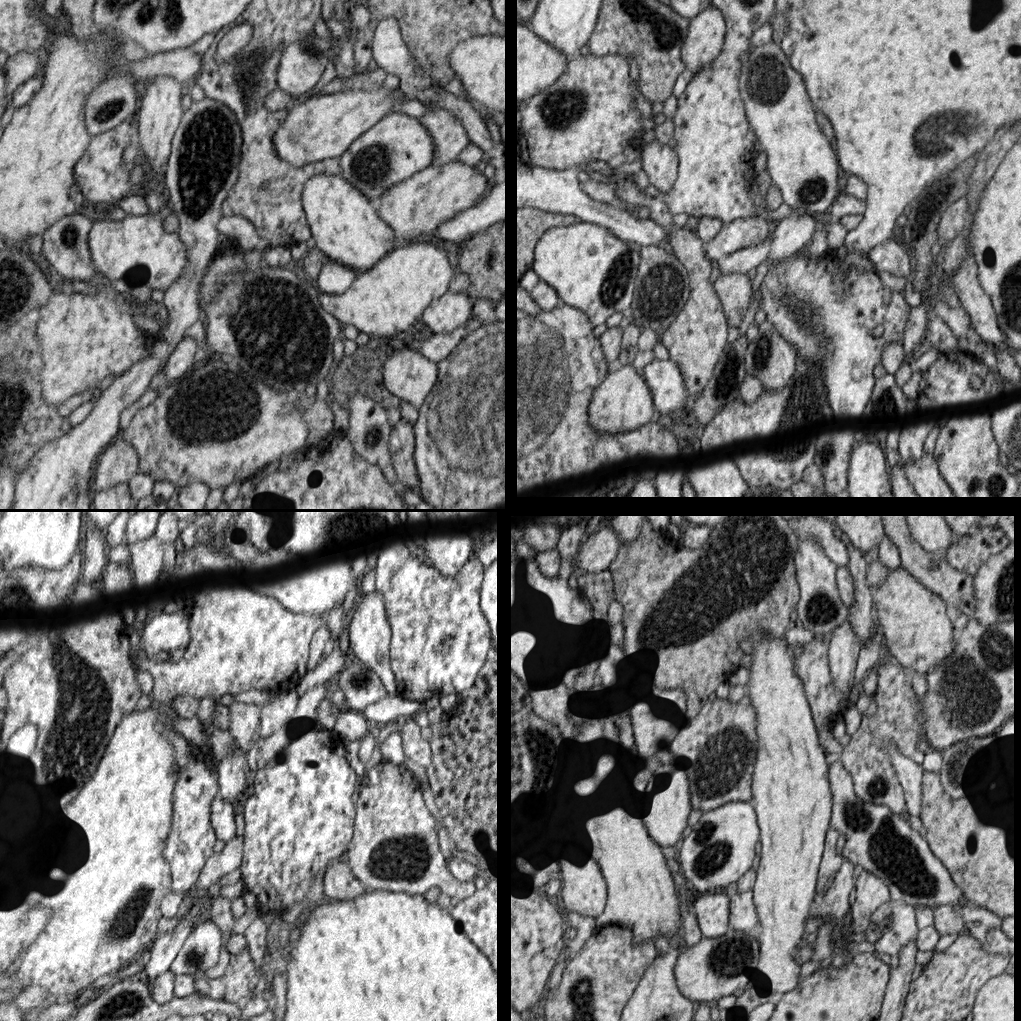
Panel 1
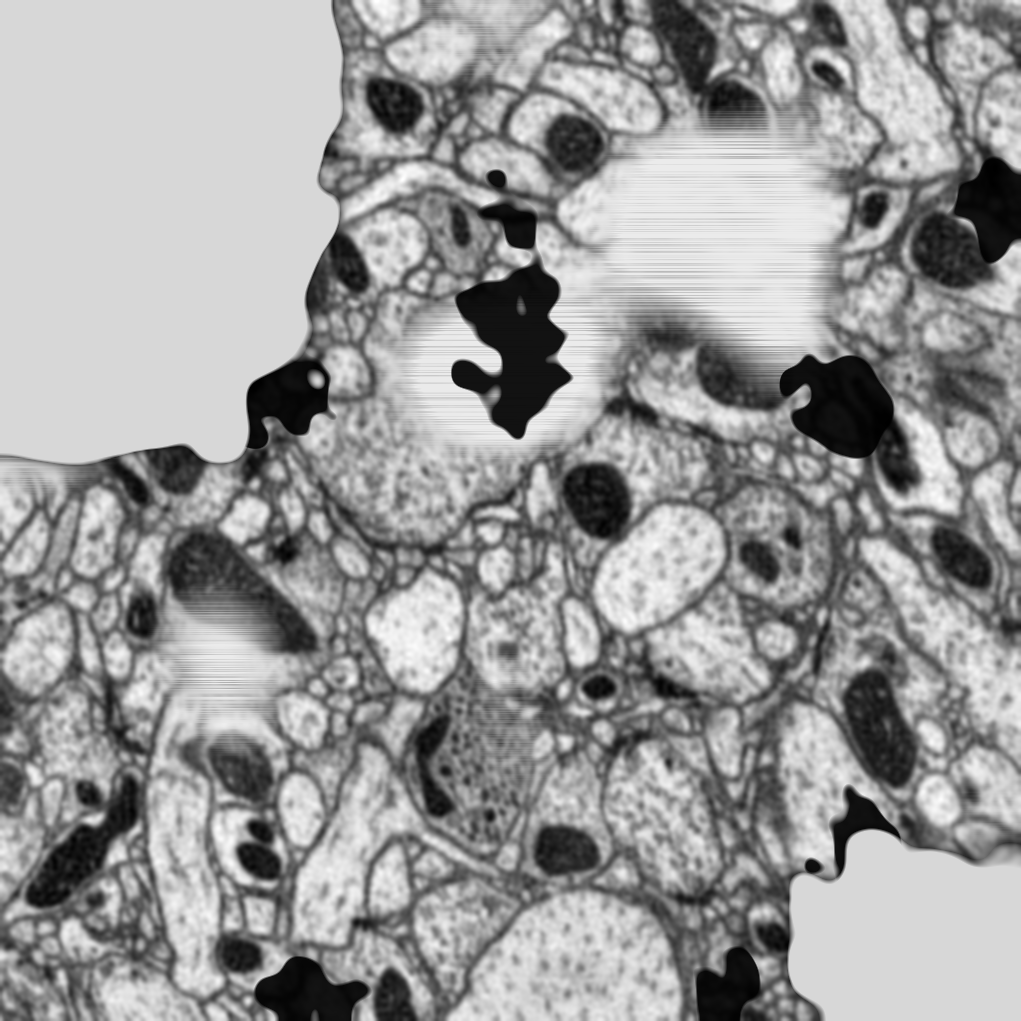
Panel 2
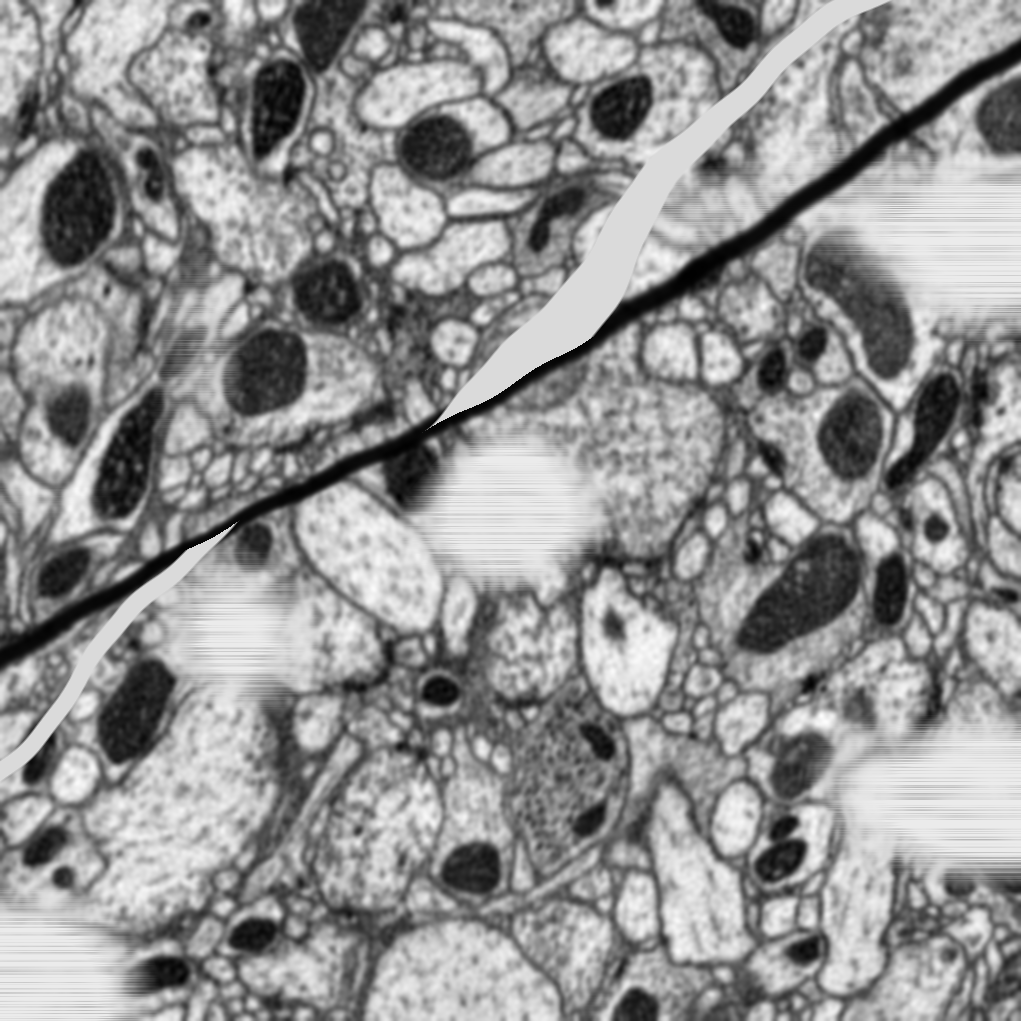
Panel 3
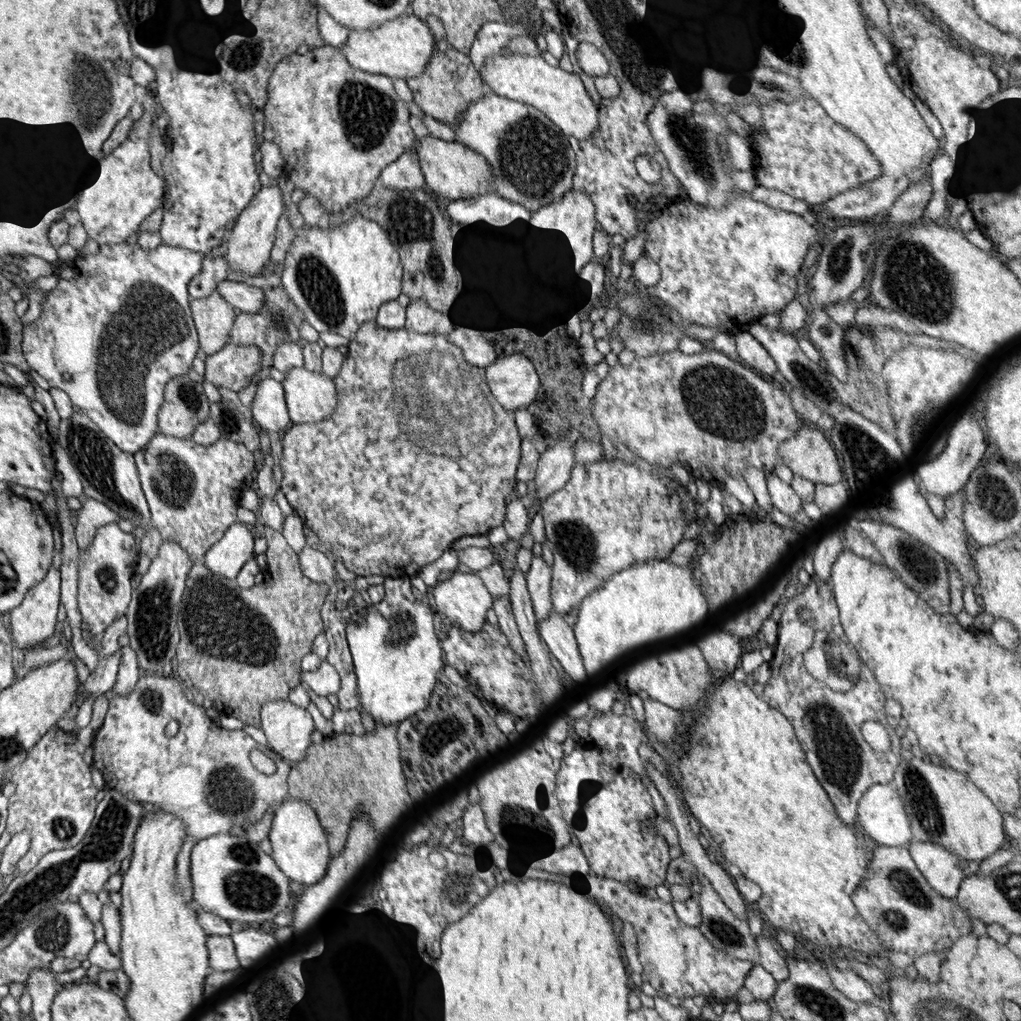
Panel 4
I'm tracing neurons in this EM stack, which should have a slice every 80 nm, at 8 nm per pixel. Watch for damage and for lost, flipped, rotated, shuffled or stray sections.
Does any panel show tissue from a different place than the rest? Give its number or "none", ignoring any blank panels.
none

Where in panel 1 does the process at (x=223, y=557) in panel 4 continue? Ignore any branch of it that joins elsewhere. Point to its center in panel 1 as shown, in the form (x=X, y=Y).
(x=712, y=476)

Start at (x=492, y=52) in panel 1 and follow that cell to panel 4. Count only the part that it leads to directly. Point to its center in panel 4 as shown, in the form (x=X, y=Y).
(x=404, y=48)

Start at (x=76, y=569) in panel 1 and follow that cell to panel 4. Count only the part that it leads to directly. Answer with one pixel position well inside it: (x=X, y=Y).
(x=919, y=568)

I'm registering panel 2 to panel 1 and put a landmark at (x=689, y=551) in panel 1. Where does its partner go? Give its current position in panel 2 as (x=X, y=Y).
(x=270, y=567)

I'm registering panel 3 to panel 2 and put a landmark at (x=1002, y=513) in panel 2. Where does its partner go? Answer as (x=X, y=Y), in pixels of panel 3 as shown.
(x=18, y=528)

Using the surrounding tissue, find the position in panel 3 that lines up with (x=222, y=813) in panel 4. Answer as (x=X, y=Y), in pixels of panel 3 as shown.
(x=812, y=780)

